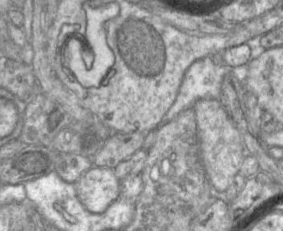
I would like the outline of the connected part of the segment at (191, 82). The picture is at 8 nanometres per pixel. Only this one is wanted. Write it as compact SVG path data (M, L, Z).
M211 57L195 61L186 71L175 102L164 115L160 125L169 123L200 99L220 100L223 79L230 71L231 68L225 64L215 64Z

